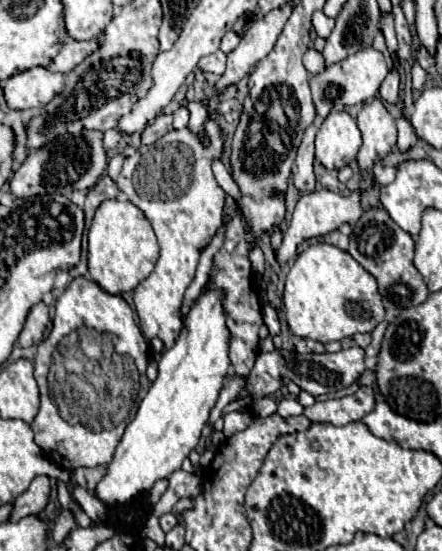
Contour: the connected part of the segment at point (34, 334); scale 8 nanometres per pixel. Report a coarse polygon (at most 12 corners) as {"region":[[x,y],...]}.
{"region":[[47,305],[29,311],[21,347],[37,345],[49,323]]}

